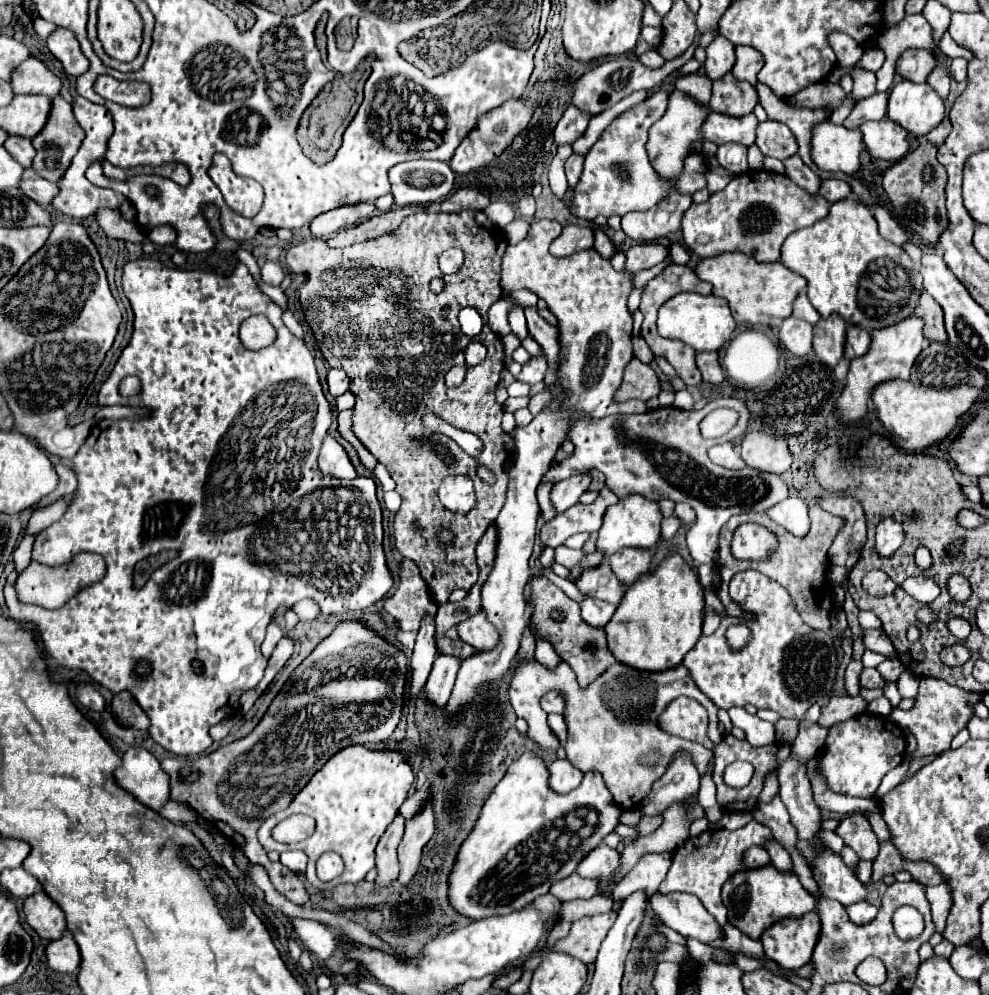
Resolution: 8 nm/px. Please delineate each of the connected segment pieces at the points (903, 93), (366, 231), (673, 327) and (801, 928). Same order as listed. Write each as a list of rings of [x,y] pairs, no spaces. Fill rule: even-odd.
[[[903,81],[889,93],[887,117],[905,127],[915,137],[923,137],[943,121],[945,105],[927,83],[917,85]]]
[[[411,207],[391,209],[391,211],[387,211],[387,213],[375,215],[375,217],[371,217],[369,221],[353,227],[353,229],[347,229],[347,231],[337,233],[335,237],[329,239],[329,245],[331,245],[331,247],[347,247],[347,245],[353,245],[353,243],[377,239],[377,237],[381,237],[381,235],[397,229],[407,215],[411,215]]]
[[[679,293],[671,297],[659,307],[657,329],[661,337],[681,339],[691,345],[695,351],[719,351],[731,337],[735,329],[735,319],[727,307],[727,301],[715,295],[699,295],[699,293]]]
[[[813,911],[797,921],[779,921],[769,933],[765,933],[765,937],[761,937],[761,943],[767,959],[793,971],[809,963],[817,937],[819,917]]]

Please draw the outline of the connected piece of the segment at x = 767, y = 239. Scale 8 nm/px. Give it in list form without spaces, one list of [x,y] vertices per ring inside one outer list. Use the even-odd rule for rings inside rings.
[[[747,171],[735,175],[723,191],[713,193],[705,203],[693,203],[681,221],[685,247],[699,257],[741,251],[757,261],[777,261],[785,237],[797,229],[811,227],[829,213],[829,203],[813,193],[805,193],[789,177],[771,171]]]

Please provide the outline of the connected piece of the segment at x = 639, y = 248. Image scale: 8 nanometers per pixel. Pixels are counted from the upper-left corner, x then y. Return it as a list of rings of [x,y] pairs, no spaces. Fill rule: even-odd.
[[[635,243],[627,251],[625,269],[629,273],[637,273],[641,269],[649,269],[649,267],[661,263],[665,257],[667,257],[667,249],[659,243]]]

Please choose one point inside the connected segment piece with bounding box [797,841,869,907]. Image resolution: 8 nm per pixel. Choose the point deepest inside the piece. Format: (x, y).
(836, 881)

